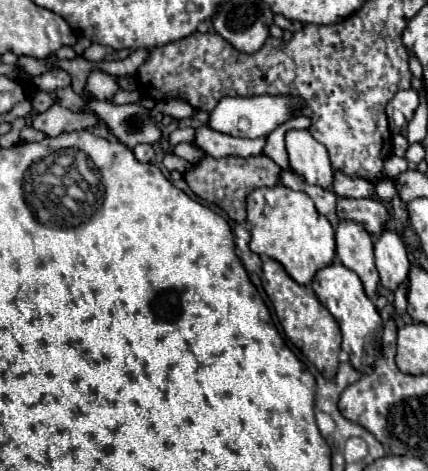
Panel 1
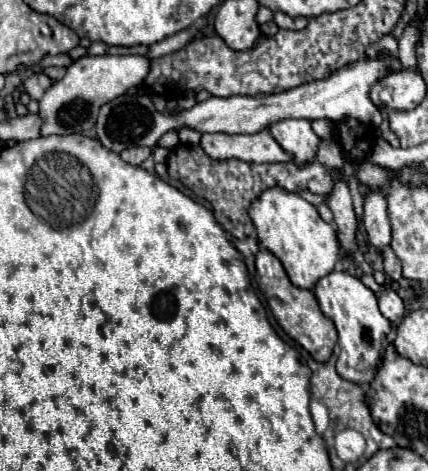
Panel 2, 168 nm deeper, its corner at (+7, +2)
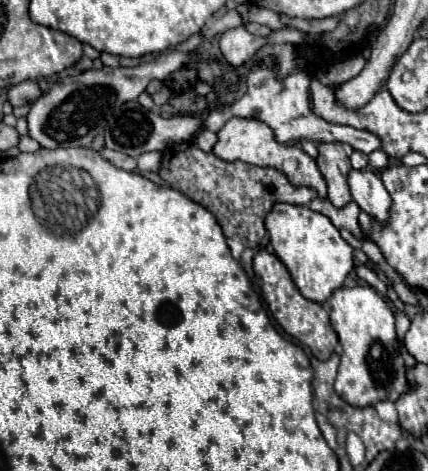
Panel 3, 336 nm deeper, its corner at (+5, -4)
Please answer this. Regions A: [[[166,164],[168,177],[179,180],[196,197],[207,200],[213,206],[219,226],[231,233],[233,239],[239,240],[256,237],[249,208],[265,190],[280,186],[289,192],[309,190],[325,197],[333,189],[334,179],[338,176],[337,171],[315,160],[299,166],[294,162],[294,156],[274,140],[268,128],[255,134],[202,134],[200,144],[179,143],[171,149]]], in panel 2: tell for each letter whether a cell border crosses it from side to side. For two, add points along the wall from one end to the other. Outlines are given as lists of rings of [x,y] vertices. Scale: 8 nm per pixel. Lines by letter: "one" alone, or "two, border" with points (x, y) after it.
A: two, border (200, 144), (200, 147), (215, 159), (235, 158), (254, 162), (293, 161)

